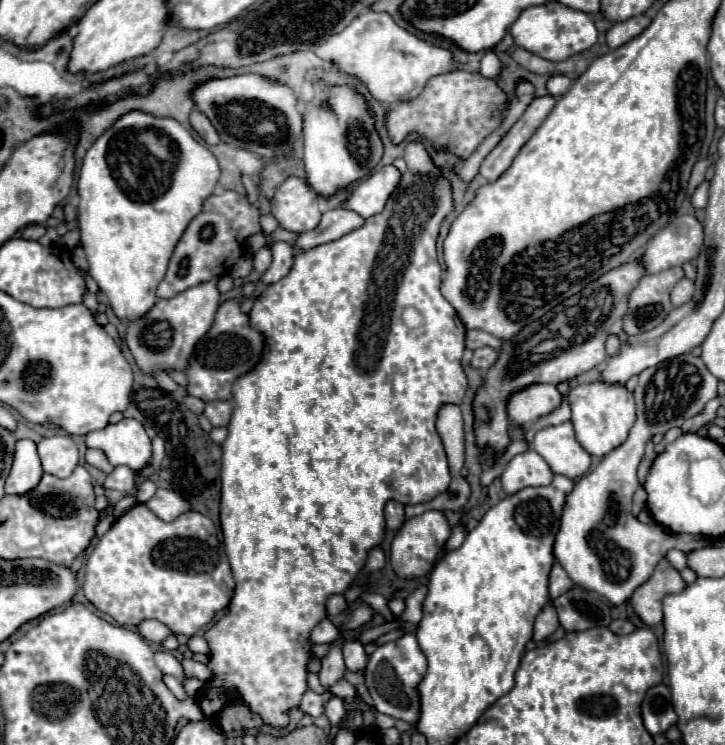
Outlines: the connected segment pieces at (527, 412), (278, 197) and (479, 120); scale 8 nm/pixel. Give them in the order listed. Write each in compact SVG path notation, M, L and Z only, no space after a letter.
M532 384L508 400L508 414L518 426L530 426L538 418L554 412L562 402L562 394L552 384Z
M290 176L286 178L274 192L272 200L272 216L284 230L290 232L308 232L320 222L320 208L316 202L314 190L306 184L306 180Z
M454 70L430 78L424 92L414 102L400 102L388 110L388 134L392 142L400 144L410 132L426 136L436 148L456 152L468 158L482 138L496 130L504 118L506 94L496 86L494 80L482 74L470 74Z

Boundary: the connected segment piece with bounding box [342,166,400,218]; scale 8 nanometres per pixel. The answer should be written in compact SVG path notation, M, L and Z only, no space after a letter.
M384 166L372 176L368 176L364 182L358 182L358 186L348 194L342 208L354 210L362 218L370 218L382 212L386 200L390 198L398 182L400 182L400 172L394 166Z

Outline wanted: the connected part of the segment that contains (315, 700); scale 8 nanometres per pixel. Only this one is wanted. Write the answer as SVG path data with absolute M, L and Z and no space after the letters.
M306 692L302 696L302 702L298 704L298 710L310 714L310 716L320 716L324 714L324 702L330 698L330 694L314 694L314 692Z

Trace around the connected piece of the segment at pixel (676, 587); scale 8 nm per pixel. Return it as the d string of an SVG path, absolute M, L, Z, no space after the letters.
M664 558L658 562L654 574L642 586L638 586L638 590L634 590L630 602L646 626L656 626L662 622L662 598L666 594L678 594L684 588L686 584L678 570L674 570Z

